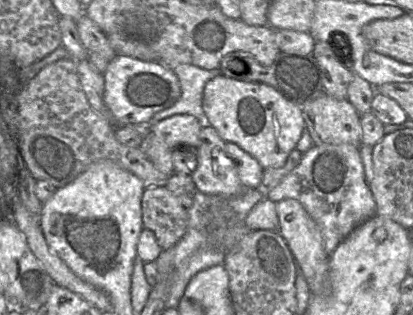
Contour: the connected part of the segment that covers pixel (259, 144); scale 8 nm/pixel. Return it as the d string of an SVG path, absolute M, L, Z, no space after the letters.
M218 75L203 91L202 108L208 124L226 143L234 143L255 158L262 168L282 167L296 148L306 124L300 106L292 103L273 87Z

